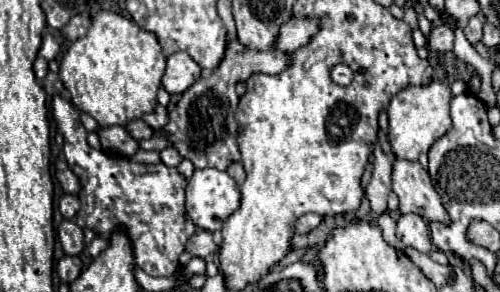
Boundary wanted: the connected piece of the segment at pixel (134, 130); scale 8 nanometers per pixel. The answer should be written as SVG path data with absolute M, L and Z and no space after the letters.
M131 120L125 124L125 130L135 138L135 140L147 140L153 136L153 130L143 122L143 120Z

